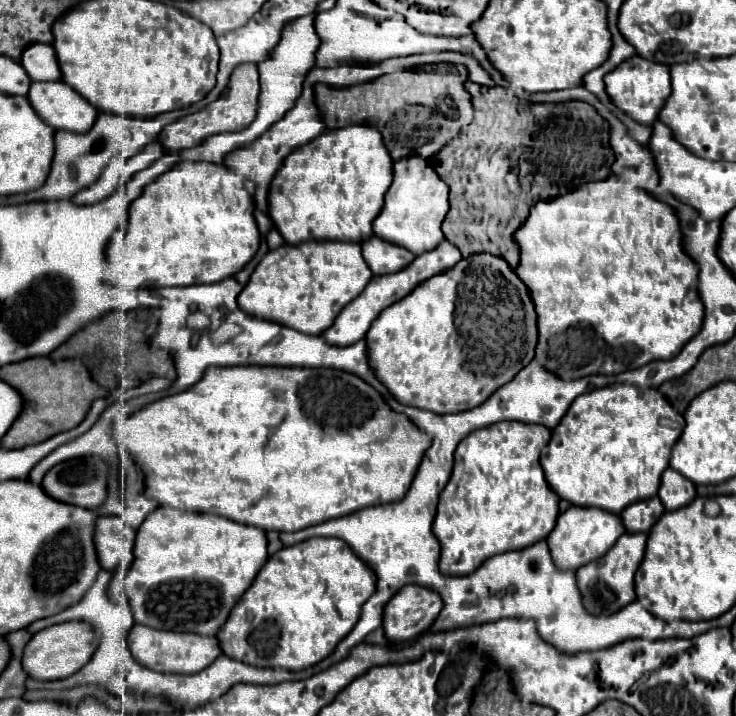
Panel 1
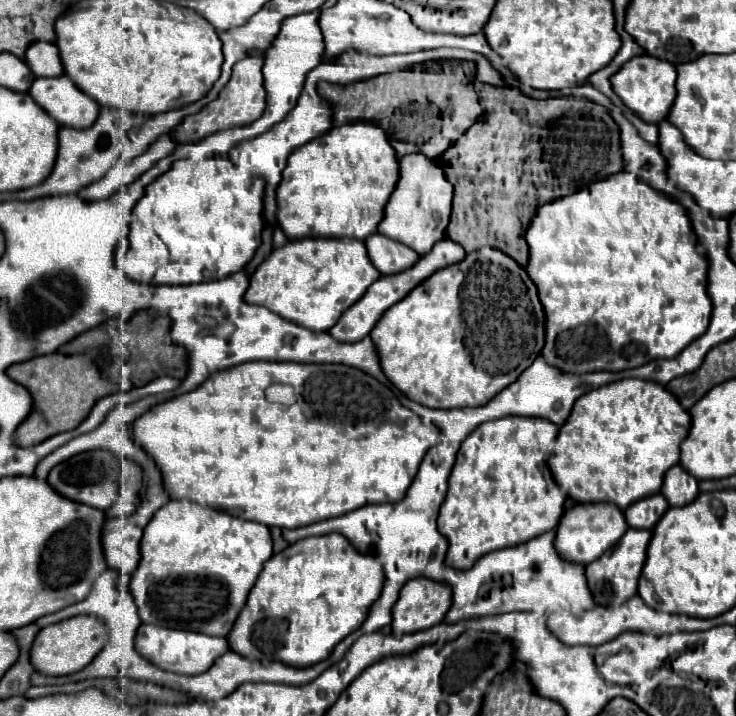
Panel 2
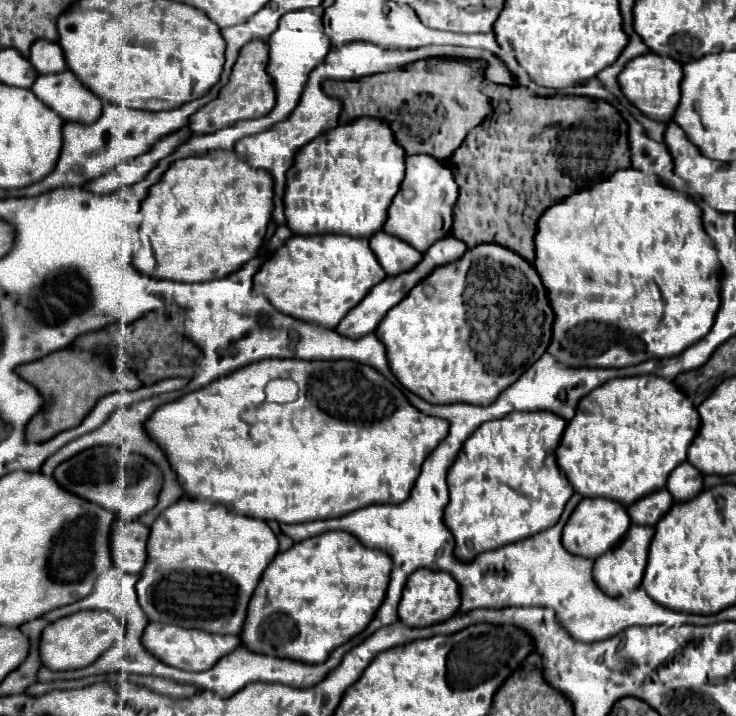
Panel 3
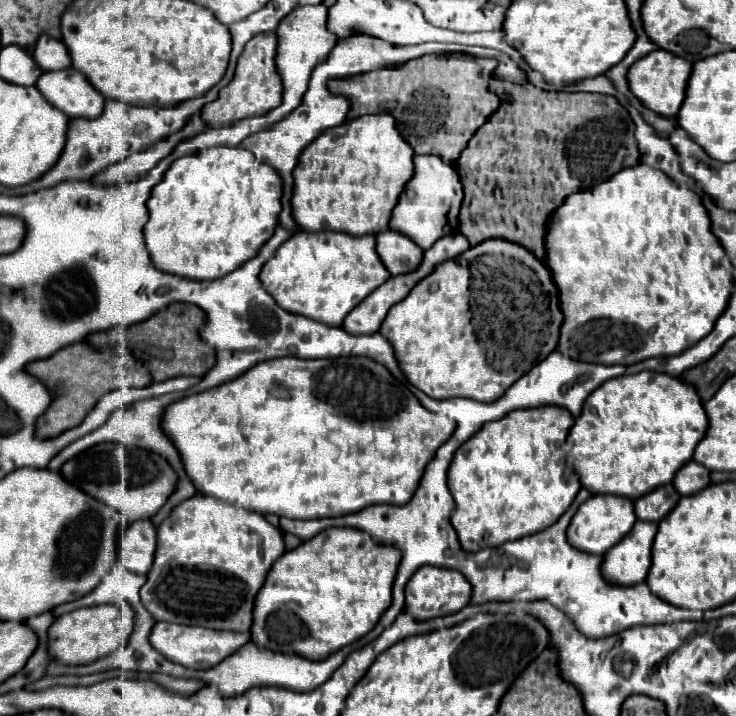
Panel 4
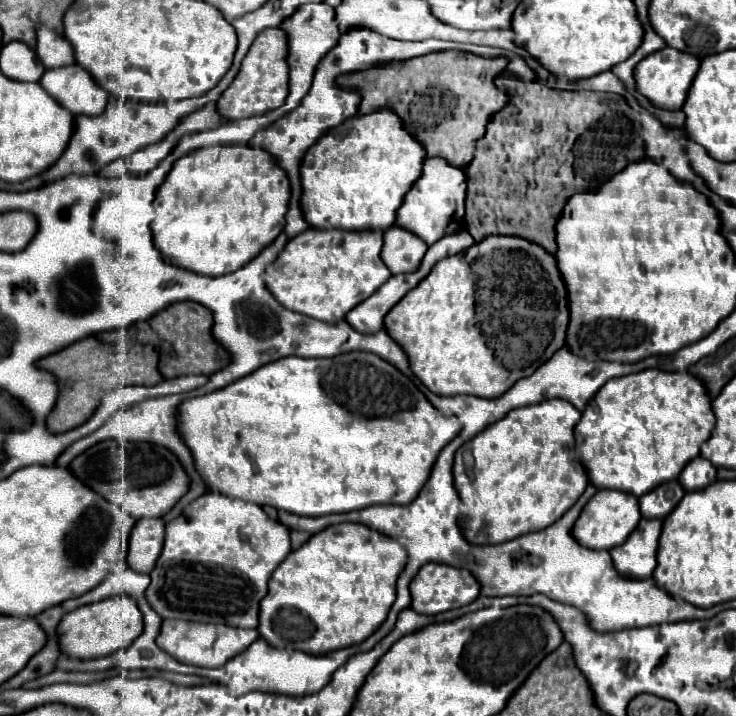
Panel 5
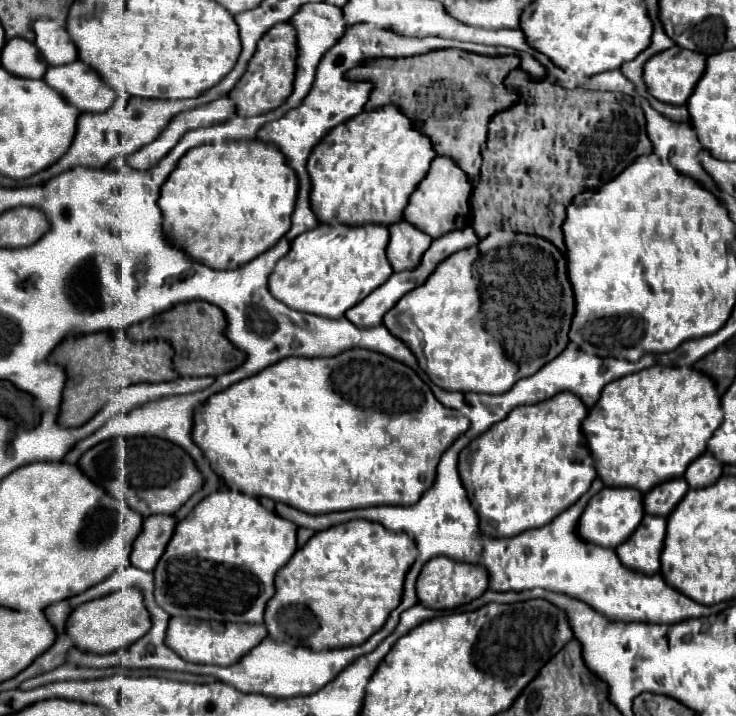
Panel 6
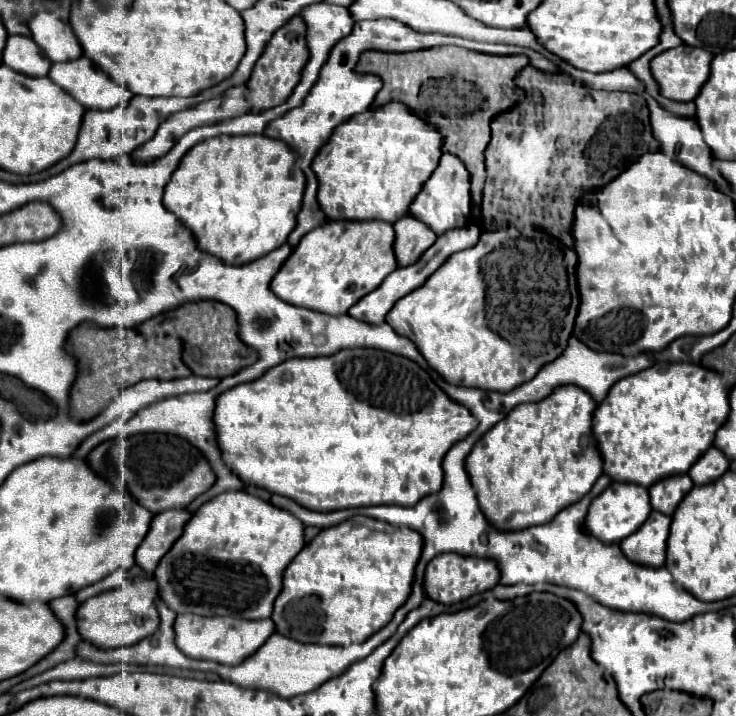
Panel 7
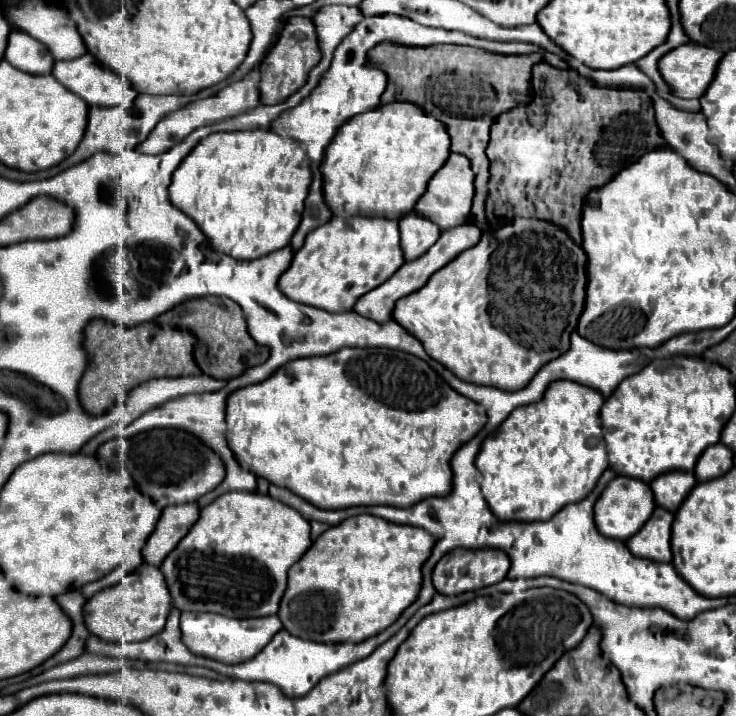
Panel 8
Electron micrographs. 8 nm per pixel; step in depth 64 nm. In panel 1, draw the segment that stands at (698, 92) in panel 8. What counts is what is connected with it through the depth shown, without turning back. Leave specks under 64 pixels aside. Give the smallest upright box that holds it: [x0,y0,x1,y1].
[604,56,670,126]

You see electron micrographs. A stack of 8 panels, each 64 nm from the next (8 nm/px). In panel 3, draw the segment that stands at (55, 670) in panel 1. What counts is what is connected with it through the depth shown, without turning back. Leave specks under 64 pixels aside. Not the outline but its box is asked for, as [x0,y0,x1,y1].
[40,610,124,672]

